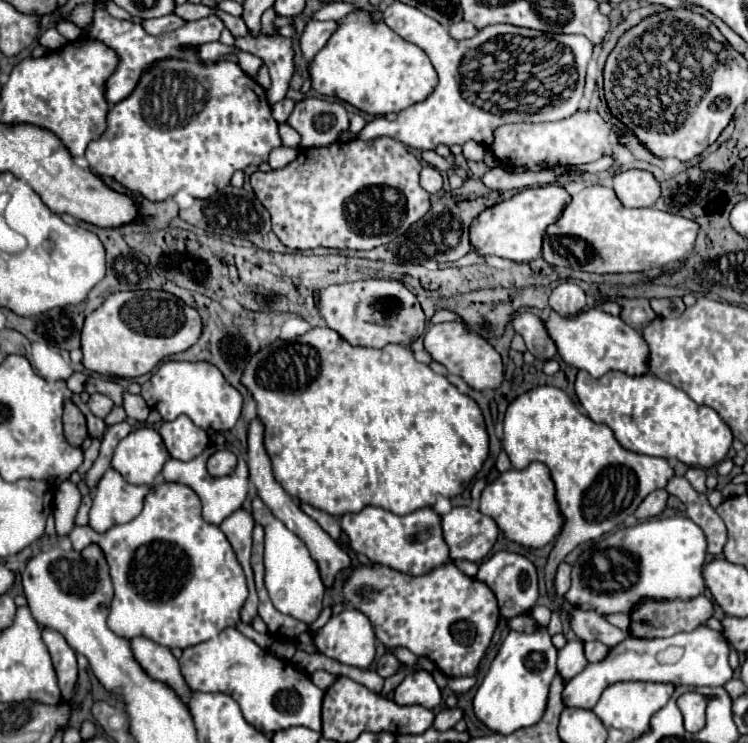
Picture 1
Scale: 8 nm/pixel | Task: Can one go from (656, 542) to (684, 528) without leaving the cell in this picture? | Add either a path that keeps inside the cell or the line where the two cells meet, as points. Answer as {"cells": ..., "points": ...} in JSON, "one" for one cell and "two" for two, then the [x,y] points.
{"cells":"one","points":[[669,530]]}

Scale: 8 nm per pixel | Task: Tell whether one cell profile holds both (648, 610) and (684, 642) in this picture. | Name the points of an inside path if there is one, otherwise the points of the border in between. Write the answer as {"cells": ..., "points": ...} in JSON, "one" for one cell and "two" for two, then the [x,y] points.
{"cells":"two","points":[[629,634],[641,639],[671,637],[676,633],[693,631],[696,627],[705,624]]}

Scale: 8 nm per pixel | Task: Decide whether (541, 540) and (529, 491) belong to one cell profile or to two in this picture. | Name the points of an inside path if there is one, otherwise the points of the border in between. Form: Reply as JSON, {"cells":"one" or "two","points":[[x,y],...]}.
{"cells":"one","points":[[536,516]]}

